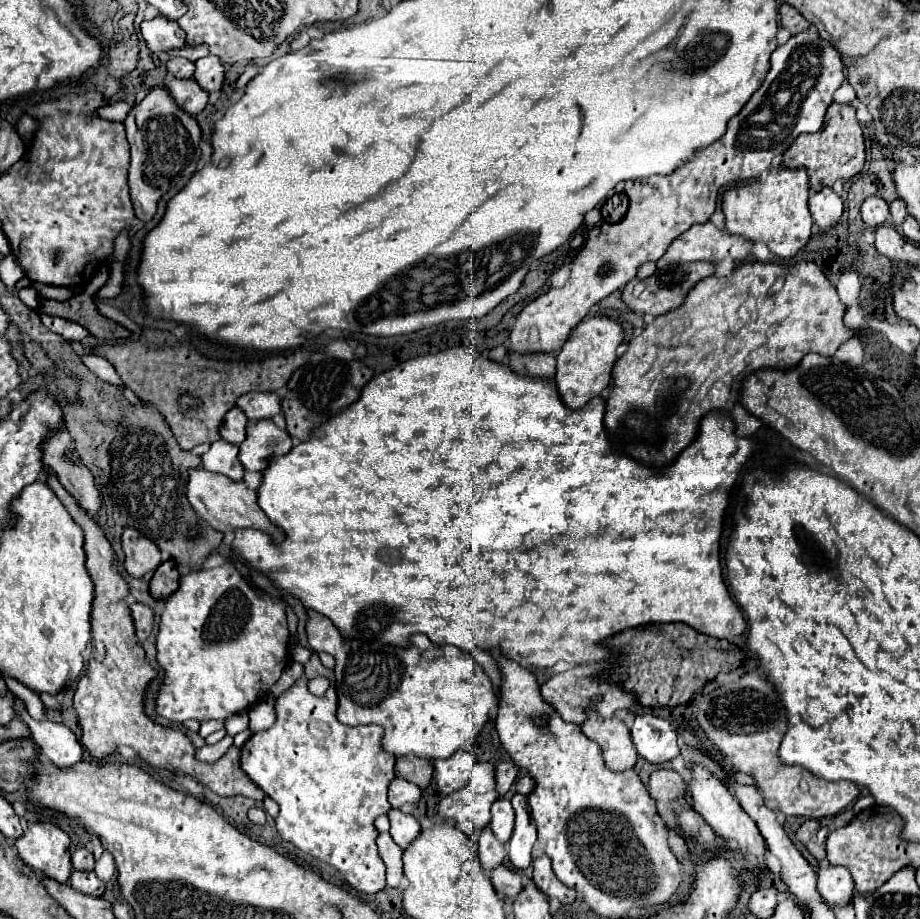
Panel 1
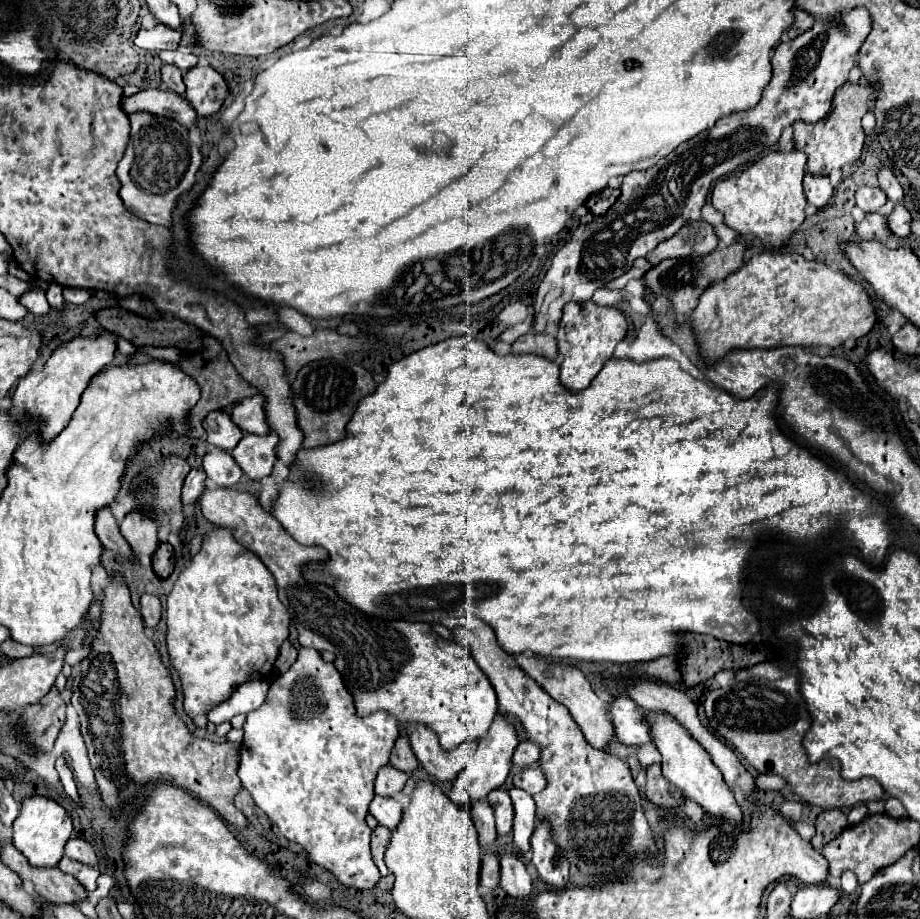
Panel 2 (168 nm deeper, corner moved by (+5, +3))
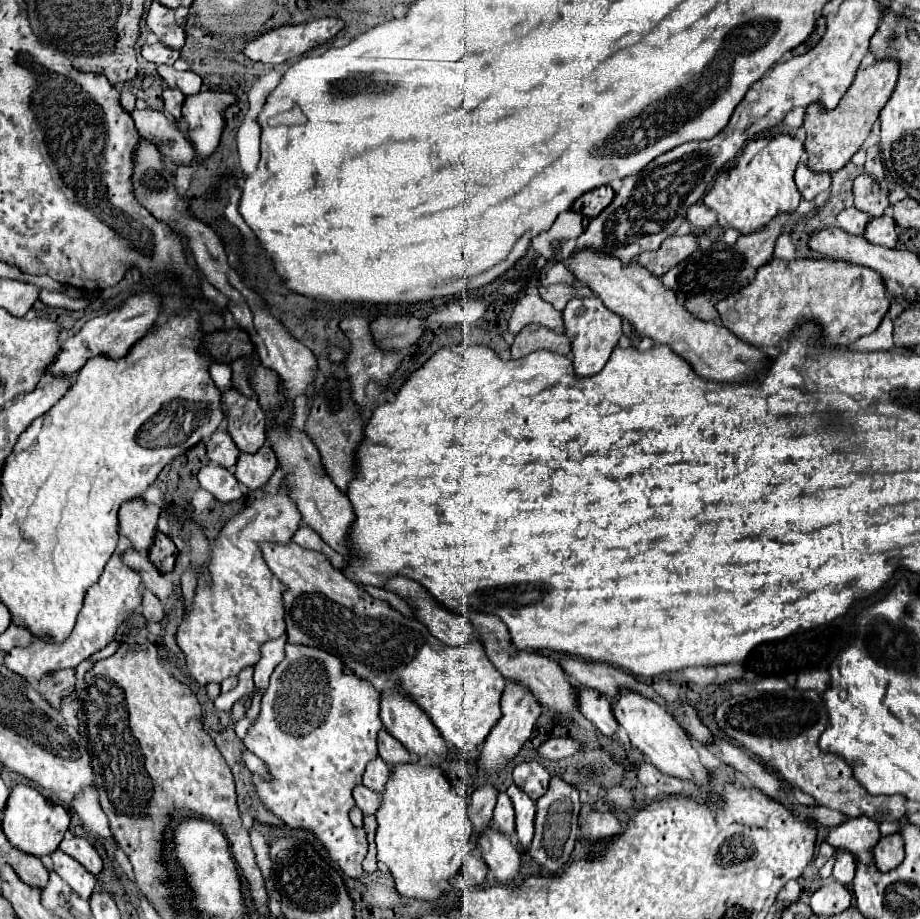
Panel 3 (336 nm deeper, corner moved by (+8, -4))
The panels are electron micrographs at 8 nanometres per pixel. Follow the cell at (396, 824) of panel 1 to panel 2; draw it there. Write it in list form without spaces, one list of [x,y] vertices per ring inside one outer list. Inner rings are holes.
[[[375,796],[371,806],[369,806],[369,814],[373,814],[381,826],[385,826],[389,830],[395,830],[397,824],[401,822],[403,806],[395,798]]]

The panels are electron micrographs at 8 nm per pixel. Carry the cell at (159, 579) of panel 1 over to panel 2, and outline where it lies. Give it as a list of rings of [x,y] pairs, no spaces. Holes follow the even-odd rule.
[[[165,542],[153,554],[153,572],[159,578],[169,578],[171,572],[173,572],[173,568],[175,568],[175,562],[173,562],[173,546]]]

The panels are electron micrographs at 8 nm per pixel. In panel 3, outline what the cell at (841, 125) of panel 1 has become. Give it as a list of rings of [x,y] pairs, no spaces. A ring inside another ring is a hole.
[[[878,59],[876,63],[868,67],[860,67],[856,73],[854,83],[846,91],[846,95],[840,99],[838,107],[834,111],[828,111],[826,107],[818,103],[810,103],[804,117],[804,129],[806,129],[806,151],[808,151],[808,167],[812,171],[838,171],[842,169],[850,157],[860,149],[860,145],[866,141],[874,121],[880,115],[880,109],[890,99],[896,79],[898,79],[900,63],[896,59]]]

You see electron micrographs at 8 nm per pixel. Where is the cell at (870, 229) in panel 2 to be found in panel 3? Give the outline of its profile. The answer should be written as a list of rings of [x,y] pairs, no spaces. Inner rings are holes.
[[[850,207],[850,209],[842,209],[836,217],[836,225],[852,235],[862,235],[866,223],[868,223],[870,215],[864,213],[864,211],[858,211],[856,207]]]

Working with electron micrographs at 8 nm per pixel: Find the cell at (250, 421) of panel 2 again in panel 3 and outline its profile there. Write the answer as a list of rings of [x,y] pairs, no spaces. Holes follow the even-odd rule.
[[[230,389],[224,393],[224,407],[232,441],[240,451],[256,453],[266,443],[266,413],[258,399]]]

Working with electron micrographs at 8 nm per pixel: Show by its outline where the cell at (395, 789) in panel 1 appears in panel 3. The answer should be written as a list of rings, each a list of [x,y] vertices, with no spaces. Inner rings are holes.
[[[380,757],[372,759],[362,775],[362,783],[366,787],[372,787],[372,791],[376,793],[382,793],[382,787],[386,785],[386,779],[388,779],[388,773],[390,773],[390,767],[386,763],[382,763]]]

